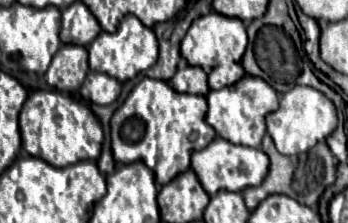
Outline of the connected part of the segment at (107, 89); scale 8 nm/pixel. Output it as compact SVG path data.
M90 72L84 80L84 86L90 92L90 102L92 104L112 104L120 96L120 82L108 74L100 72Z

